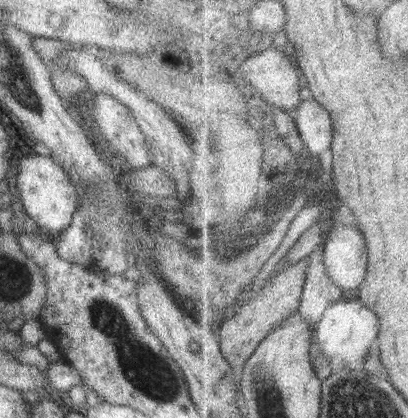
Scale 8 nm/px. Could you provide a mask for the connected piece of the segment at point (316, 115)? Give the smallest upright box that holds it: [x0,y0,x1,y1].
[291,98,336,156]

